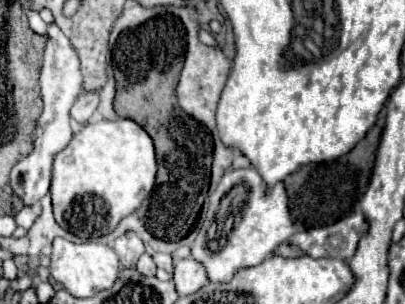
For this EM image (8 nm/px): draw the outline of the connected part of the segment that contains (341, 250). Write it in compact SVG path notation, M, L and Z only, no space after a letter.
M352 211L350 215L342 217L342 223L294 233L288 243L282 243L282 247L276 249L276 253L286 257L342 257L348 261L354 257L358 241L366 235L366 231L366 217Z

